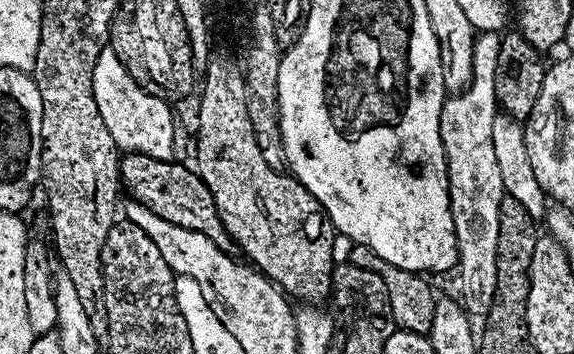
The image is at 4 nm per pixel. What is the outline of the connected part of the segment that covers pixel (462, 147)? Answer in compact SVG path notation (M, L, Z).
M483 32L476 37L473 48L473 76L471 83L460 90L458 94L452 94L444 101L441 108L441 144L445 148L445 160L447 161L447 179L449 180L449 204L451 205L451 215L453 216L453 228L457 236L457 252L459 261L457 263L457 275L459 274L459 290L463 293L461 305L467 311L467 317L472 320L482 320L487 317L489 308L493 304L493 292L497 292L497 228L499 227L499 217L501 216L501 200L505 193L502 186L500 169L497 168L496 153L493 152L493 118L497 113L497 99L495 96L495 77L497 76L497 52L499 51L500 35L495 32Z

